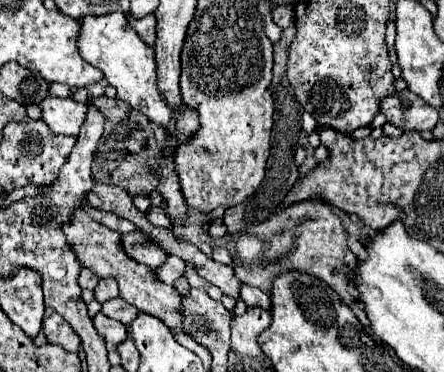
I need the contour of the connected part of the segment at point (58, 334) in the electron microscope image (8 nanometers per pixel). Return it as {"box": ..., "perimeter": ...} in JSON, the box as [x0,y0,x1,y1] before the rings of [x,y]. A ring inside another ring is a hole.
{"box":[43,312,81,352],"perimeter":[[[47,312],[43,318],[43,332],[49,344],[59,344],[67,352],[79,352],[81,340],[75,336],[75,330],[63,320],[63,316],[55,316],[55,312]]]}

